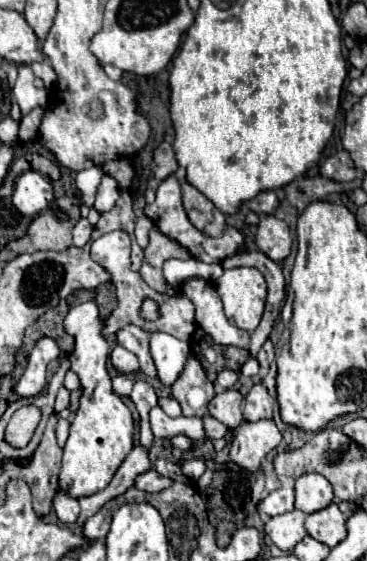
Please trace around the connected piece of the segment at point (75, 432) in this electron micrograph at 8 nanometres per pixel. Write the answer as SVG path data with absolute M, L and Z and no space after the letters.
M86 301L72 307L64 317L62 325L64 331L72 335L76 341L74 351L70 353L70 363L72 371L80 377L84 393L80 397L80 409L76 411L76 417L70 425L68 441L64 445L58 489L68 491L68 495L74 499L80 499L102 491L112 481L114 473L118 471L126 455L132 451L134 421L122 397L118 397L112 391L112 379L106 371L106 359L110 347L102 337L102 321L96 303Z

